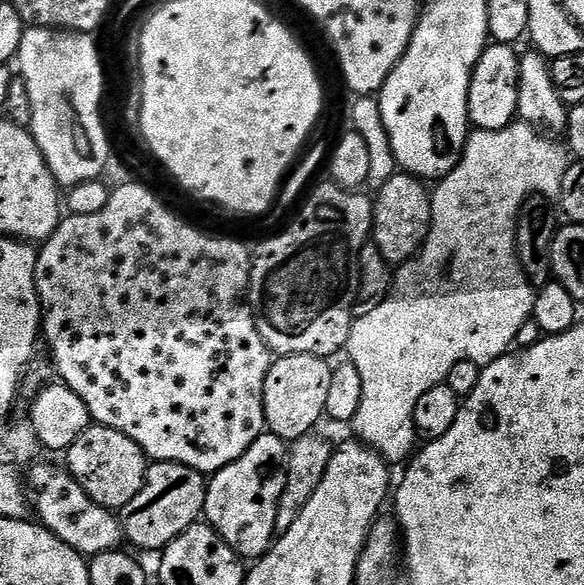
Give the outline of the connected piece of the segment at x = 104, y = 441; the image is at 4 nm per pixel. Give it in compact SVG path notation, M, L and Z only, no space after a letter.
M95 423L89 424L88 429L74 439L74 443L66 450L66 457L66 468L82 491L86 491L94 503L113 511L124 509L126 503L130 503L130 499L142 491L150 464L142 447L138 447L134 439L122 435L122 431L114 431L114 427Z

